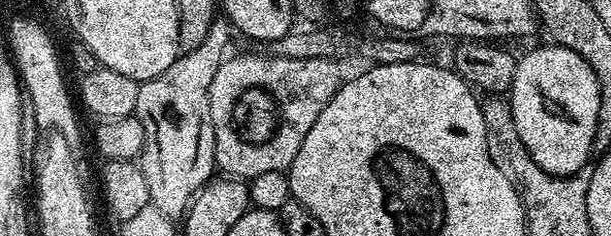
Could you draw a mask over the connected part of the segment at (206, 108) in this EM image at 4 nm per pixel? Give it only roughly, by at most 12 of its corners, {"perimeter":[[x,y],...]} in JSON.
{"perimeter":[[235,31],[140,83],[150,205],[180,219],[214,175],[209,89]]}

